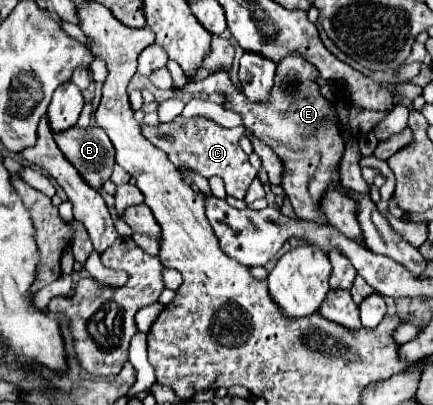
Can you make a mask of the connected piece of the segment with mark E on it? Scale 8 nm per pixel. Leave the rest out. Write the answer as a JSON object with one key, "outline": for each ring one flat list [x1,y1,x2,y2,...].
{"outline":[[288,54,286,58,282,58,282,62,278,62,274,86,266,102,250,102,244,90,236,88,226,72,210,74,206,80,188,82,186,86,172,90,190,96,196,96,200,92,222,94,224,106,238,112,244,120,244,126,278,154,284,168,280,186,292,202,296,216,326,224,326,218,316,210,316,204,338,172,338,164,344,154,344,138,338,112,334,104,320,94,316,78,318,70,314,70,310,62,306,62,300,54]]}

